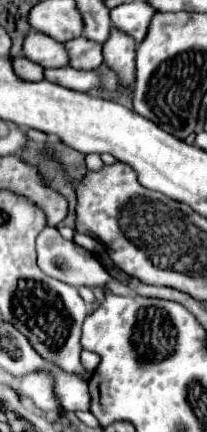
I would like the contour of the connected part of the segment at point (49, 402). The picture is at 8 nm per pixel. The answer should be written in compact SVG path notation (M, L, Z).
M30 373L22 377L22 395L30 397L42 411L58 411L60 405L52 393L52 377L46 373Z

